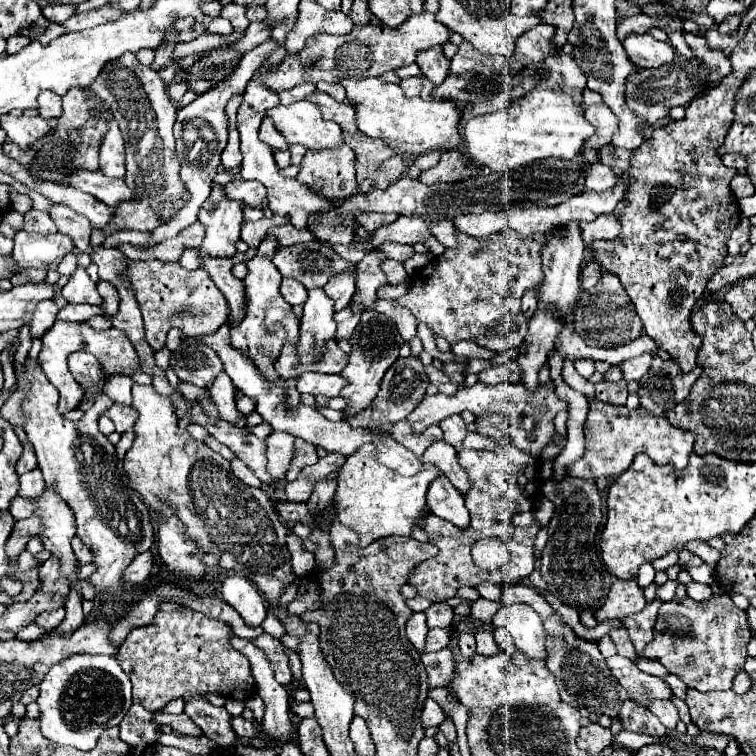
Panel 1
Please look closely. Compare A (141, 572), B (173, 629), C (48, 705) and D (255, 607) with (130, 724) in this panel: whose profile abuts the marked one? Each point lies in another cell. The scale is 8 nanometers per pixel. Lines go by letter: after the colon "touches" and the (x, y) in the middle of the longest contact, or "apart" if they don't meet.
A: apart
B: touches (143, 707)
C: touches (125, 715)
D: apart

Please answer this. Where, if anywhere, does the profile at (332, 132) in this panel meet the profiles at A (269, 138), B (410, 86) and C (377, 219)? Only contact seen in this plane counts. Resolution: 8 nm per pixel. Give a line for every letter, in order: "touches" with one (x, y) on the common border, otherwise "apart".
A: touches (278, 130)
B: apart
C: apart

